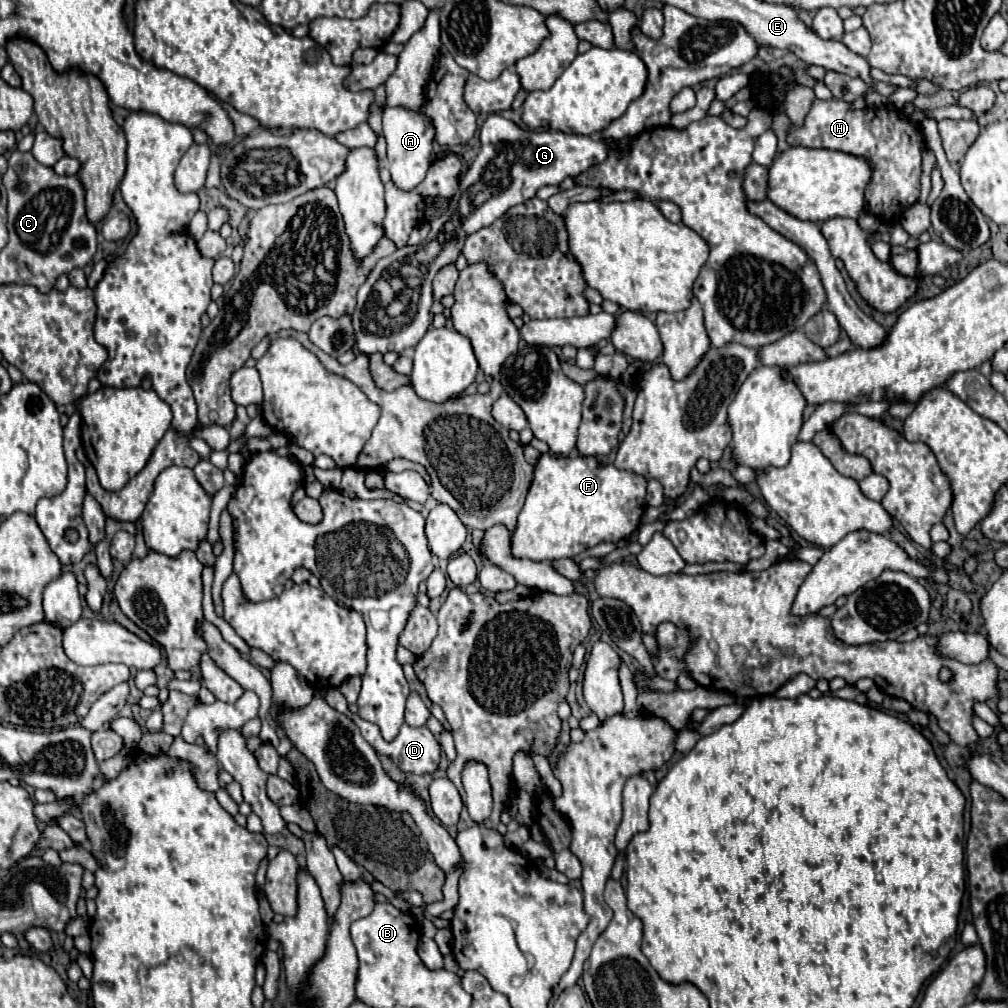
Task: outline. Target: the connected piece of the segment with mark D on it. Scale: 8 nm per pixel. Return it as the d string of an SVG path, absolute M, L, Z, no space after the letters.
M329 688L325 699L332 708L350 717L354 724L360 728L364 740L366 740L380 756L388 756L402 772L406 772L406 774L408 774L408 772L412 772L412 774L430 774L430 772L434 772L434 770L438 768L438 764L440 764L440 742L434 738L434 734L432 734L426 726L414 728L414 726L408 726L408 724L404 722L402 728L400 728L400 732L398 732L398 736L396 736L392 742L386 742L386 740L382 738L380 728L378 728L376 724L366 722L366 720L362 720L358 714L348 710L347 701L339 688Z

